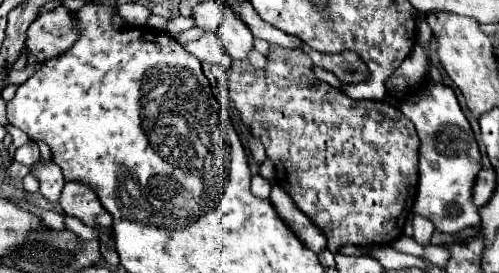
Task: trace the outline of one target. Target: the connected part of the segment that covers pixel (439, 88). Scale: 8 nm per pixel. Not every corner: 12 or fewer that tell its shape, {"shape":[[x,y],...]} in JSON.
{"shape":[[454,91],[396,99],[420,139],[412,213],[478,227],[480,151]]}

